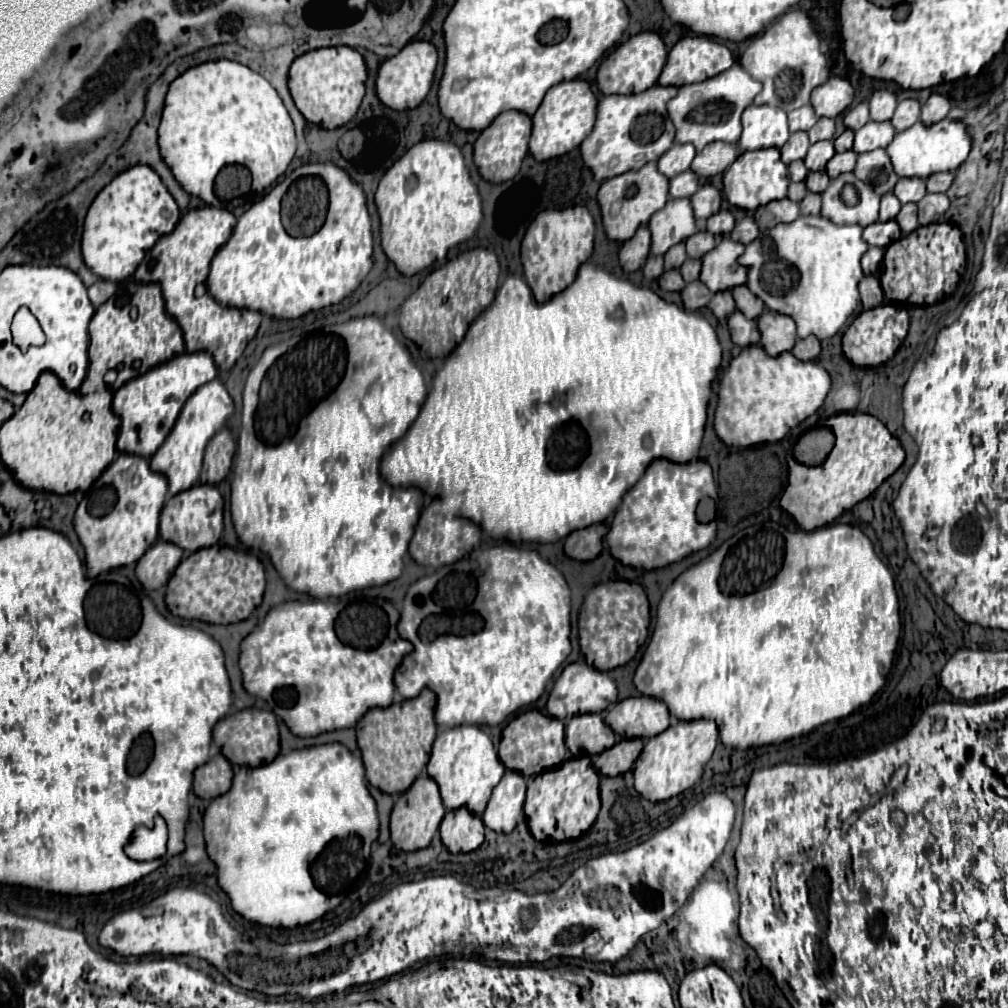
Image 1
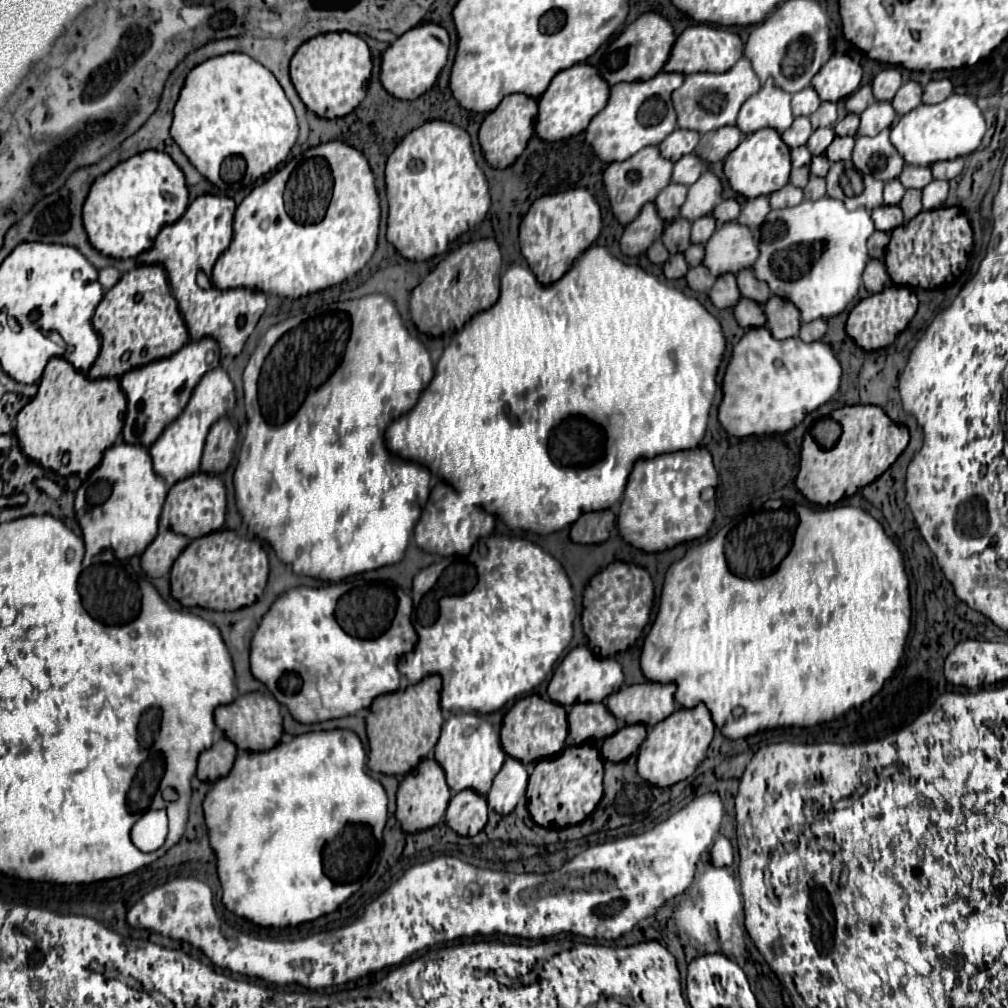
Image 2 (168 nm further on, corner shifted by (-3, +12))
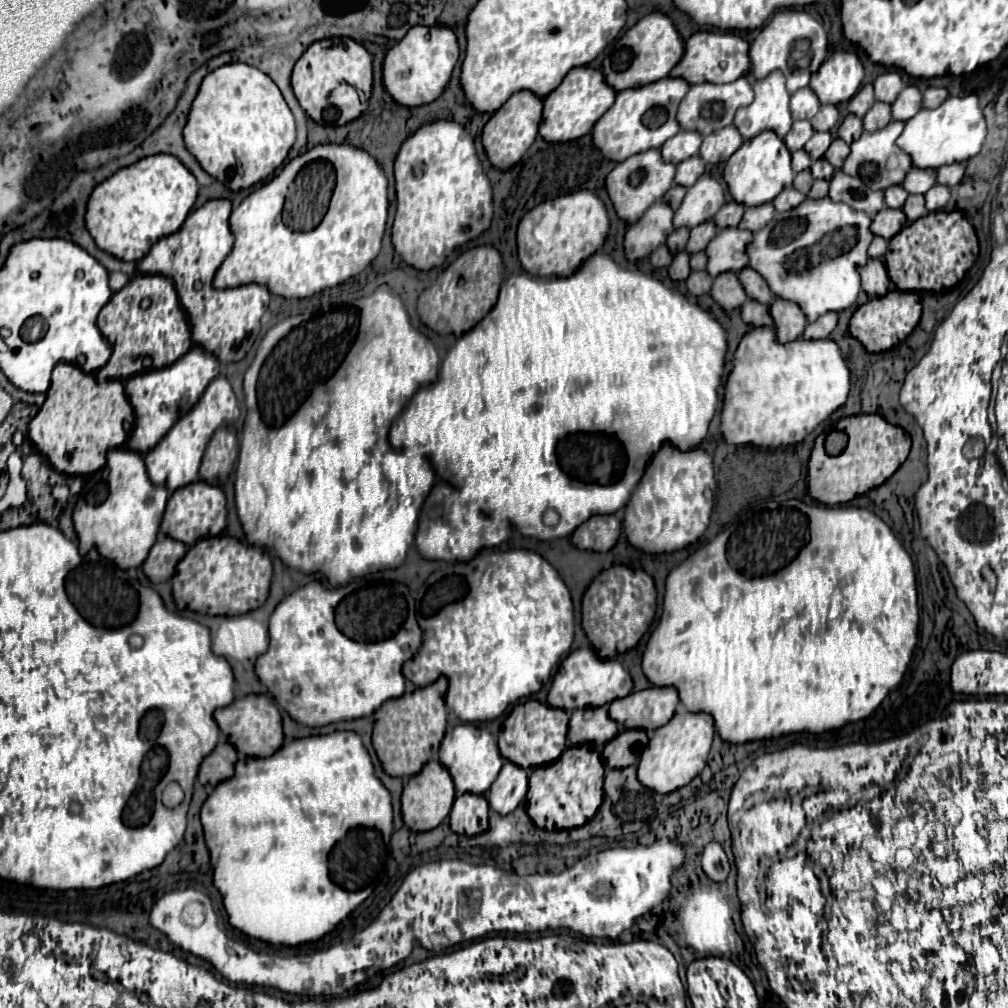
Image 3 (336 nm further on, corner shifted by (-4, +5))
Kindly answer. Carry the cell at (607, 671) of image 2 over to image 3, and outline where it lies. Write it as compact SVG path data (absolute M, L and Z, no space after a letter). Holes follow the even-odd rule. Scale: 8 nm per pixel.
M578 648L570 652L560 664L552 688L548 692L548 704L562 710L578 710L586 706L604 706L616 698L632 692L632 678L618 660L600 660L592 648Z

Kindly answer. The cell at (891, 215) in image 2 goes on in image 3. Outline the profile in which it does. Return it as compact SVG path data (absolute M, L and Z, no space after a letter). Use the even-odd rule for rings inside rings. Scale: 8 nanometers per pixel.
M884 208L876 214L876 218L872 220L872 234L882 236L886 240L890 240L892 236L896 236L904 226L906 226L906 214L902 210L892 210L892 208Z

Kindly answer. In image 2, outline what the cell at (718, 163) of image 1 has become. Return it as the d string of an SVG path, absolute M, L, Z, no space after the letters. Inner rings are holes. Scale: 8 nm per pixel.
M735 125L721 127L713 133L701 135L695 155L707 163L717 163L723 161L739 143L741 143L741 131Z

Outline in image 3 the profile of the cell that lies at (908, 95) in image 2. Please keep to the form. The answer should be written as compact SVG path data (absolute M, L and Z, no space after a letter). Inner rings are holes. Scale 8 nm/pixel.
M906 86L906 88L898 94L896 102L892 104L892 118L906 122L906 120L910 120L920 108L922 108L922 94L920 94L920 90L918 90L916 86Z

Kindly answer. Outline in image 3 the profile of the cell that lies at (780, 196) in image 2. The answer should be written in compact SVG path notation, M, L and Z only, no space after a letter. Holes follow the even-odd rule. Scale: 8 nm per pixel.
M784 188L774 200L772 200L772 204L774 204L774 208L776 208L776 212L786 212L786 210L790 210L790 208L796 208L802 200L804 200L806 196L802 194L802 192L798 192L796 188Z

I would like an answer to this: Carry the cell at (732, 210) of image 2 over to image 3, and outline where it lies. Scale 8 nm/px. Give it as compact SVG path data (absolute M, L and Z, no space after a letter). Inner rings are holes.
M728 202L724 204L716 216L714 216L714 224L718 228L728 228L728 226L738 226L738 222L742 220L742 214L744 214L744 206L738 204L738 202Z

